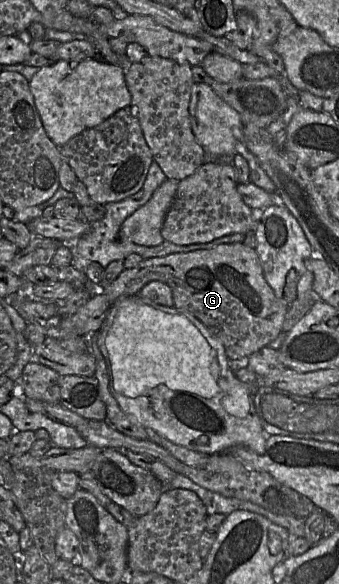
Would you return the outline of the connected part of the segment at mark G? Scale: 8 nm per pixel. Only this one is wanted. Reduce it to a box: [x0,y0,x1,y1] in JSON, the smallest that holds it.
[25,243,289,360]

